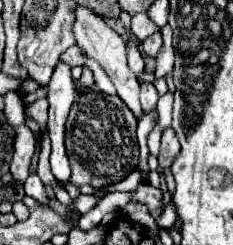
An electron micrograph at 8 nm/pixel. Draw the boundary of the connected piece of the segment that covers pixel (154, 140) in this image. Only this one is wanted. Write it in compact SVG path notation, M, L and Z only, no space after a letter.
M156 122L154 128L152 128L150 134L148 134L148 150L150 150L150 154L154 154L154 156L158 156L158 152L160 152L160 136L162 136L162 128L160 128L158 122Z

